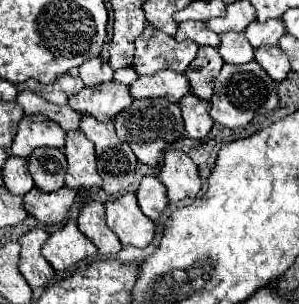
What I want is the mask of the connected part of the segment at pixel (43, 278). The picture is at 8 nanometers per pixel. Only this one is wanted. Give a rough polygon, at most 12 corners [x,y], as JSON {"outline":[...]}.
{"outline":[[48,232],[20,238],[20,272],[30,288],[48,286],[52,266],[42,256]]}

